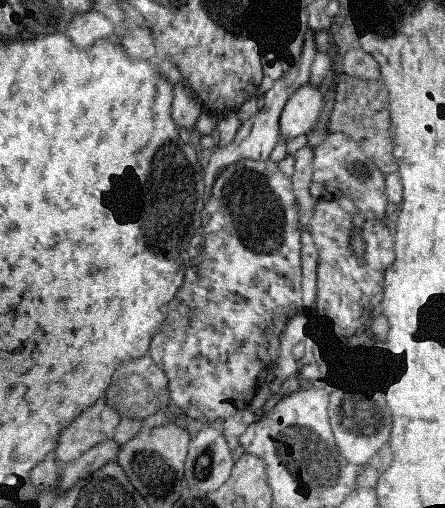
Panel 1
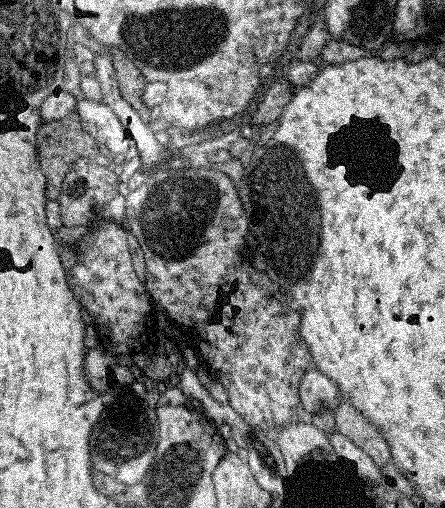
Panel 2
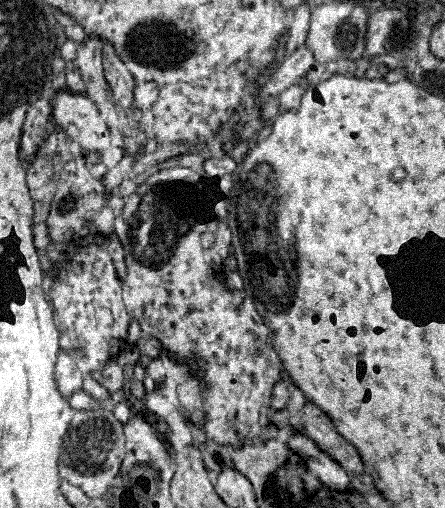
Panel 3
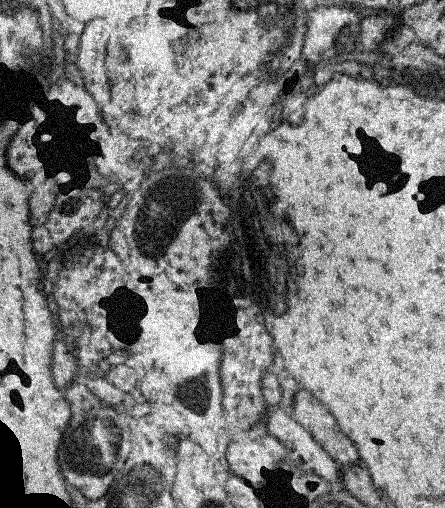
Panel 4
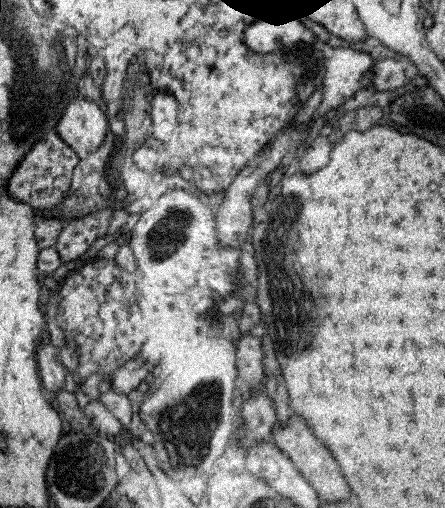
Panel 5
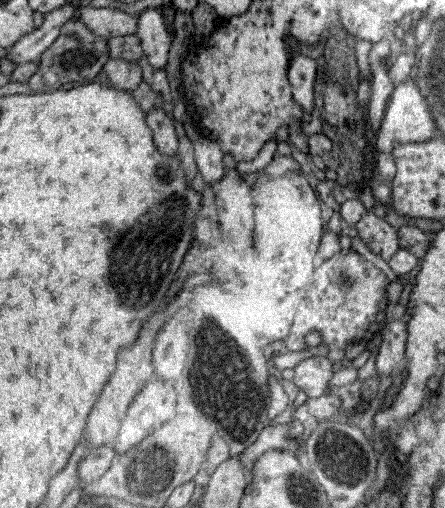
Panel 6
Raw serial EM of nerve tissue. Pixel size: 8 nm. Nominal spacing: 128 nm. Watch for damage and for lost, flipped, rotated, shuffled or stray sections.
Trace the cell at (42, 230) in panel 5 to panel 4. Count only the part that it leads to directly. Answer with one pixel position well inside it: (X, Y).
(41, 203)

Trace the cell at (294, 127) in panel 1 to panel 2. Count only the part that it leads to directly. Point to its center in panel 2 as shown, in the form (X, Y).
(98, 120)

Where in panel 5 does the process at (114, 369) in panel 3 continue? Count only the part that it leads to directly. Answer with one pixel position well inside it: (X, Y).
(120, 404)

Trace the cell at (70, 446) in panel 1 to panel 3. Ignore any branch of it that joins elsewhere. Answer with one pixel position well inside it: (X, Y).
(318, 427)

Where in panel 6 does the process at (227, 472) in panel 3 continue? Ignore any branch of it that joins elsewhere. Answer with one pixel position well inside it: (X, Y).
(180, 497)

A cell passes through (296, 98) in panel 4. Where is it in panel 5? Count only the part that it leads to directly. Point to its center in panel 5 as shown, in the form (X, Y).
(318, 155)

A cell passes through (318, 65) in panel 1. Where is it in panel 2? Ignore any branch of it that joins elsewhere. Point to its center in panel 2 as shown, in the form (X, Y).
(91, 89)

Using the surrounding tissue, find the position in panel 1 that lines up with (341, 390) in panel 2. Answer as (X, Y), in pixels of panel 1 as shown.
(119, 379)

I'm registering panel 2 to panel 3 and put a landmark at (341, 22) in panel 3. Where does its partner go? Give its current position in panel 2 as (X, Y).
(356, 9)

